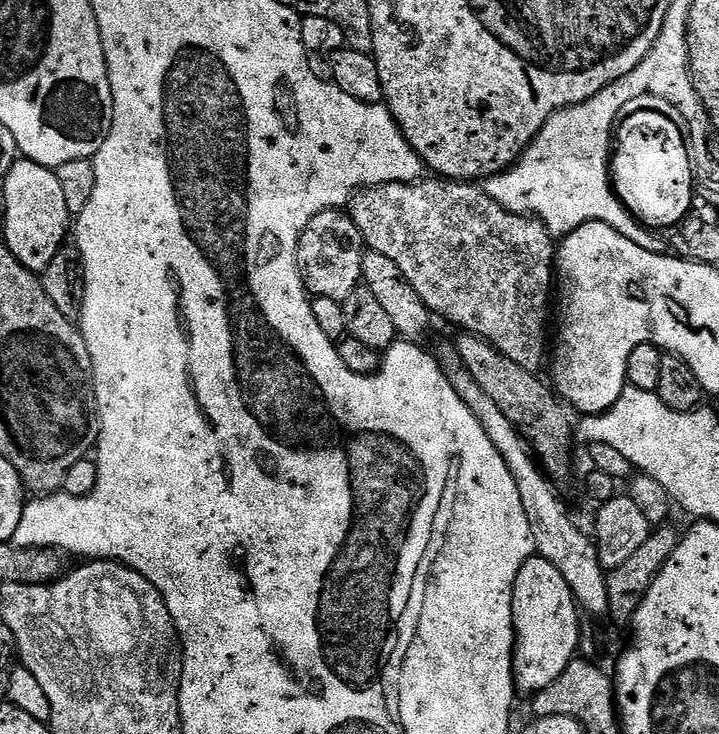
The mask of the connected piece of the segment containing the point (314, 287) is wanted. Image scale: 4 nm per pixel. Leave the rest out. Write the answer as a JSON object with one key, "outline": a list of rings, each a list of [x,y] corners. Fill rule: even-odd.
{"outline":[[[325,210],[318,213],[302,230],[298,242],[298,270],[309,297],[322,296],[343,302],[362,280],[362,258],[366,245],[358,226],[344,210]]]}

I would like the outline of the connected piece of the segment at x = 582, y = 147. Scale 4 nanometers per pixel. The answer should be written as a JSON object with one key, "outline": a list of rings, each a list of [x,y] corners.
{"outline":[[[584,100],[581,104],[573,104],[571,108],[560,110],[564,116],[555,112],[553,115],[556,120],[549,118],[552,124],[546,121],[539,129],[544,136],[537,132],[535,140],[521,152],[515,164],[483,181],[484,193],[494,198],[494,202],[498,202],[506,210],[527,214],[541,220],[553,237],[563,238],[586,222],[601,220],[603,224],[608,224],[614,230],[618,230],[618,234],[630,238],[630,242],[651,252],[657,251],[657,233],[637,223],[632,213],[624,207],[624,203],[612,190],[610,153],[614,148],[614,128],[608,124],[608,100],[604,100],[604,104],[600,104],[600,100],[596,100],[596,104],[590,104]]]}

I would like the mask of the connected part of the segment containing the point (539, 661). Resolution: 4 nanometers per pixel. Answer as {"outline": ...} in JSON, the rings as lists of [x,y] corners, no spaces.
{"outline":[[[533,554],[520,570],[514,582],[512,591],[512,625],[516,631],[516,649],[512,652],[512,678],[515,681],[517,693],[544,694],[547,693],[550,682],[566,670],[571,660],[577,659],[580,646],[581,613],[570,586],[566,586],[566,578],[558,574],[558,569],[546,558]]]}

